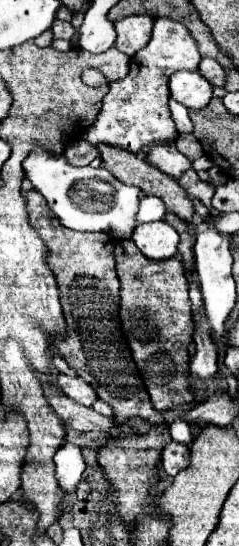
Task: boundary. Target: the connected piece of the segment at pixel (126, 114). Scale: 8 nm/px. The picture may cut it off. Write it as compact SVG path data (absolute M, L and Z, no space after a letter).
M156 18L150 42L131 58L128 76L110 84L110 92L102 100L102 110L84 138L92 146L106 144L134 154L150 148L156 142L176 140L178 130L168 108L168 78L174 70L196 70L198 64L200 52L188 30L170 18Z

